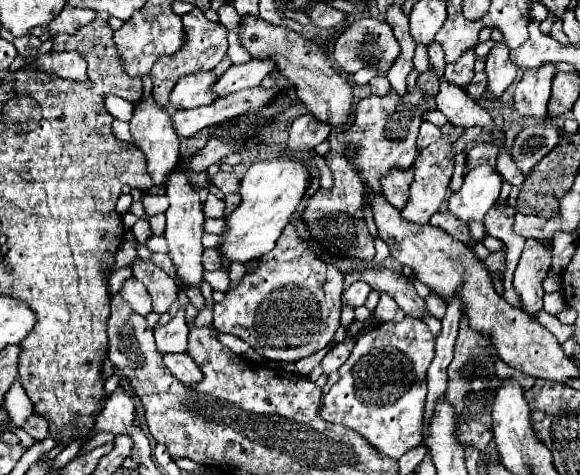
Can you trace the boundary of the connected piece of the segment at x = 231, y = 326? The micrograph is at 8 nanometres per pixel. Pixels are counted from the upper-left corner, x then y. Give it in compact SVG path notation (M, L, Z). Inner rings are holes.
M286 225L280 235L276 247L260 257L258 267L244 275L240 283L226 291L224 301L214 303L214 321L212 325L222 333L232 333L250 343L260 351L262 357L270 361L292 361L304 359L316 351L320 351L340 327L340 297L342 297L342 281L344 275L338 267L324 263L318 259L316 251L298 237L294 225ZM264 339L290 339L290 347L264 347Z

